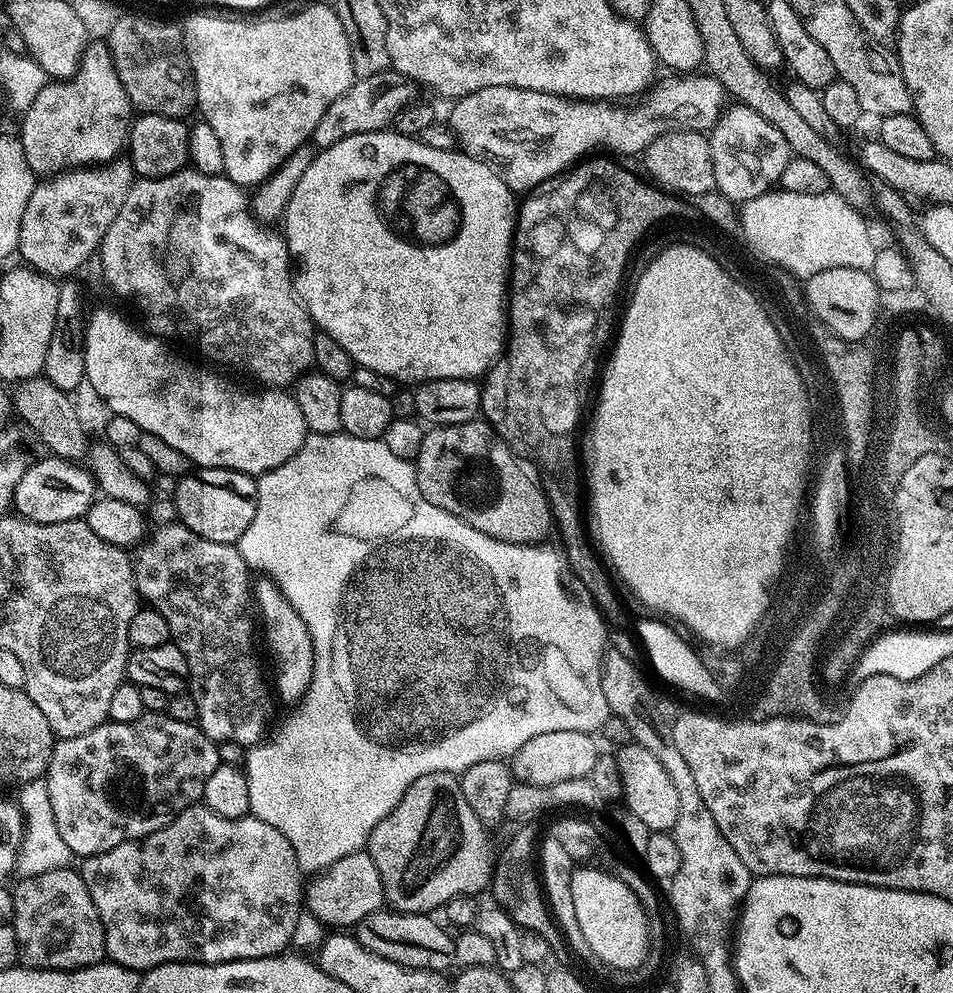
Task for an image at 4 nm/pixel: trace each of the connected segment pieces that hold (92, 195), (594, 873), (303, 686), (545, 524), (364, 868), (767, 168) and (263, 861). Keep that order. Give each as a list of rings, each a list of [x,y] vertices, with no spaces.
[[[117,158],[99,166],[61,173],[59,176],[37,183],[36,188],[30,194],[30,202],[26,202],[26,214],[22,214],[18,245],[18,256],[24,259],[21,261],[44,276],[71,277],[68,276],[71,272],[78,271],[91,256],[93,259],[97,255],[106,230],[110,230],[110,222],[118,218],[118,210],[122,210],[122,202],[126,202],[126,194],[132,189],[133,183],[132,165],[124,158]]]
[[[580,866],[571,874],[572,905],[576,911],[578,930],[594,955],[612,964],[632,966],[646,955],[646,916],[636,894],[617,875],[596,866]]]
[[[260,578],[262,580],[254,584],[254,604],[260,607],[260,620],[264,623],[264,640],[268,643],[268,652],[272,655],[272,664],[276,667],[276,684],[274,680],[274,692],[277,697],[284,700],[295,700],[300,702],[304,700],[308,693],[308,688],[312,682],[312,667],[314,666],[314,650],[312,649],[312,639],[308,633],[306,622],[298,618],[298,610],[290,606],[290,602],[282,594],[282,590],[276,585],[276,581],[269,578]]]
[[[477,418],[454,426],[429,427],[422,438],[422,450],[418,450],[414,463],[418,486],[426,502],[434,502],[434,506],[454,514],[490,538],[511,544],[534,544],[543,541],[548,527],[553,527],[552,509],[548,506],[548,497],[540,487],[539,479],[534,478],[520,457],[508,447],[508,443],[483,419]]]
[[[361,850],[346,858],[338,858],[338,862],[324,869],[313,880],[316,881],[309,883],[306,888],[306,908],[329,929],[351,929],[385,907],[382,878],[367,851]]]
[[[736,106],[736,109],[731,112],[732,109],[721,116],[719,122],[714,125],[708,136],[708,145],[714,162],[716,188],[726,198],[743,202],[758,198],[763,192],[771,192],[779,185],[780,175],[782,170],[786,170],[786,162],[790,153],[786,138],[782,138],[782,130],[770,126],[770,122],[766,122],[766,118],[762,118],[762,114],[743,106]]]
[[[197,802],[191,808],[182,810],[165,828],[159,828],[154,834],[143,836],[141,840],[127,840],[110,850],[100,852],[96,856],[87,857],[83,861],[84,868],[79,869],[81,878],[86,882],[86,890],[90,890],[90,898],[94,898],[94,906],[98,910],[98,918],[104,927],[104,950],[107,959],[123,968],[147,970],[157,968],[160,964],[225,964],[231,960],[257,960],[267,956],[278,956],[292,943],[294,926],[298,926],[298,918],[302,911],[302,893],[305,881],[298,866],[298,858],[294,854],[294,846],[274,830],[266,822],[254,815],[234,818],[222,818],[222,814],[214,814],[214,810],[205,808]]]

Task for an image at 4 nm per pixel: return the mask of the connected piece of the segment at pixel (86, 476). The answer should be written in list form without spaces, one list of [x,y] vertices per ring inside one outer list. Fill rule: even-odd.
[[[51,454],[37,464],[28,464],[18,482],[14,508],[26,520],[39,524],[53,524],[67,520],[79,520],[88,514],[98,489],[87,467],[71,460],[63,460]]]

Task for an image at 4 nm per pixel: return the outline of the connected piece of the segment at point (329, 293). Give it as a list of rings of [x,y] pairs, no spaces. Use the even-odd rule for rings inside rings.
[[[381,130],[381,131],[378,131],[378,132],[367,132],[367,133],[366,133],[366,134],[354,134],[354,135],[353,135],[353,136],[351,136],[351,137],[350,137],[350,138],[342,138],[342,139],[341,139],[341,140],[339,140],[339,141],[338,141],[338,142],[334,142],[334,146],[330,146],[330,147],[329,147],[329,148],[326,148],[326,149],[323,149],[323,150],[320,150],[320,151],[317,151],[317,152],[316,152],[316,153],[315,153],[315,155],[313,155],[313,157],[312,157],[312,161],[311,161],[311,162],[310,162],[310,166],[309,166],[309,167],[308,167],[308,168],[307,168],[307,169],[306,169],[306,171],[305,171],[305,172],[304,172],[304,173],[303,173],[303,174],[302,174],[302,182],[298,182],[298,186],[294,186],[294,194],[293,194],[293,195],[292,195],[292,197],[291,197],[291,198],[290,198],[290,202],[289,202],[289,203],[288,203],[288,205],[287,205],[287,206],[286,206],[286,210],[285,210],[285,211],[284,211],[284,214],[283,214],[283,217],[282,217],[282,225],[283,225],[283,224],[284,224],[284,228],[283,228],[283,227],[282,227],[282,235],[283,235],[283,237],[284,237],[284,239],[285,239],[285,241],[286,241],[286,243],[287,243],[287,246],[288,246],[288,255],[289,255],[289,257],[290,257],[290,260],[291,260],[291,263],[292,263],[292,264],[293,264],[293,265],[294,265],[294,287],[295,287],[295,289],[296,289],[296,297],[298,297],[298,299],[300,299],[300,300],[301,300],[301,302],[303,302],[303,303],[304,303],[304,309],[305,309],[305,310],[306,310],[306,311],[308,311],[308,317],[309,317],[309,318],[310,318],[310,319],[311,319],[311,320],[312,320],[312,323],[313,323],[313,325],[315,325],[315,327],[316,327],[316,328],[317,328],[317,329],[319,329],[319,331],[321,331],[321,332],[325,332],[325,333],[326,333],[326,334],[330,334],[330,338],[334,338],[334,339],[335,339],[335,340],[337,340],[337,342],[339,342],[339,343],[340,343],[340,345],[342,345],[342,346],[343,346],[343,347],[344,347],[344,349],[346,349],[346,354],[350,354],[350,358],[351,358],[351,359],[352,359],[352,361],[354,361],[354,362],[355,362],[355,363],[356,363],[356,364],[357,364],[357,365],[360,365],[360,366],[362,366],[362,367],[368,367],[368,368],[369,368],[369,369],[370,369],[370,370],[374,370],[374,371],[376,371],[376,372],[377,372],[377,373],[378,373],[378,374],[380,374],[380,375],[388,375],[388,376],[389,376],[389,377],[390,377],[390,379],[392,379],[392,380],[394,380],[394,381],[397,381],[397,382],[403,382],[403,380],[405,380],[405,382],[406,382],[406,383],[408,383],[408,384],[405,384],[405,385],[408,385],[408,386],[415,386],[415,385],[418,385],[418,384],[425,384],[425,383],[426,383],[426,381],[427,381],[427,380],[437,380],[437,379],[438,379],[438,378],[462,378],[462,379],[463,379],[463,380],[471,380],[471,379],[473,379],[473,378],[480,378],[480,377],[483,377],[483,376],[484,376],[484,375],[485,375],[485,373],[487,373],[487,371],[488,371],[488,369],[489,369],[489,368],[491,368],[491,367],[492,367],[492,365],[493,365],[493,364],[495,364],[495,363],[496,363],[496,361],[497,361],[497,359],[498,359],[498,357],[499,357],[499,356],[500,356],[500,355],[501,355],[501,352],[502,352],[502,349],[503,349],[503,348],[504,348],[504,347],[505,347],[505,344],[506,344],[506,269],[507,269],[507,268],[508,268],[508,267],[509,267],[509,264],[510,264],[510,253],[511,253],[511,251],[512,251],[512,237],[513,237],[513,229],[514,229],[514,204],[513,204],[513,208],[512,208],[512,200],[514,200],[514,194],[513,194],[513,193],[512,193],[512,191],[511,191],[511,190],[509,190],[509,189],[508,189],[508,187],[507,187],[507,186],[506,186],[506,182],[502,182],[502,178],[501,178],[501,177],[500,177],[500,176],[499,176],[499,175],[498,175],[498,174],[497,174],[497,173],[496,173],[496,172],[495,172],[495,171],[494,171],[494,170],[490,170],[490,166],[486,166],[486,165],[485,165],[485,164],[483,164],[483,163],[482,163],[482,162],[478,162],[478,161],[477,161],[477,160],[475,160],[475,159],[474,159],[474,158],[470,158],[470,157],[469,157],[469,156],[468,156],[468,155],[467,155],[467,154],[466,154],[466,153],[464,153],[464,151],[462,151],[462,150],[453,150],[453,151],[450,151],[450,152],[447,152],[447,151],[446,151],[446,150],[434,150],[434,149],[433,149],[433,148],[431,148],[431,147],[430,147],[430,146],[426,146],[426,145],[425,145],[425,144],[424,144],[424,143],[423,143],[423,142],[422,142],[422,141],[421,141],[421,140],[420,140],[420,139],[418,139],[418,138],[413,138],[413,137],[411,137],[411,136],[403,136],[403,135],[402,135],[402,134],[401,134],[401,132],[398,132],[398,131],[395,131],[395,130]],[[406,160],[409,160],[409,161],[412,161],[412,160],[414,160],[414,162],[416,162],[416,168],[418,168],[418,162],[422,162],[422,166],[429,166],[429,167],[430,167],[430,170],[424,170],[424,178],[420,178],[420,180],[426,180],[426,182],[428,182],[428,184],[430,184],[430,182],[432,182],[432,180],[430,180],[430,172],[432,172],[432,174],[438,174],[438,178],[434,178],[434,182],[436,182],[436,186],[438,186],[438,188],[436,188],[436,190],[438,190],[438,192],[436,192],[436,194],[434,194],[434,196],[432,196],[432,198],[436,198],[436,202],[438,202],[438,204],[444,204],[444,206],[446,206],[446,214],[444,214],[444,222],[446,222],[446,220],[448,220],[448,226],[450,226],[450,232],[448,232],[448,238],[450,238],[450,240],[447,240],[447,242],[442,242],[442,243],[441,243],[441,244],[433,244],[433,245],[431,245],[431,246],[429,246],[429,247],[428,247],[428,248],[427,248],[427,250],[425,250],[425,251],[421,251],[421,250],[419,250],[419,248],[413,248],[413,247],[408,247],[408,244],[404,244],[404,243],[400,243],[400,240],[396,240],[396,239],[393,239],[393,237],[392,237],[392,234],[390,234],[390,232],[400,232],[400,230],[396,230],[396,228],[394,228],[394,206],[392,206],[392,204],[394,204],[394,200],[392,200],[392,198],[390,198],[390,196],[380,196],[380,194],[382,194],[382,192],[384,192],[384,194],[386,194],[386,190],[388,190],[388,184],[390,184],[390,182],[388,182],[388,176],[386,176],[386,174],[388,174],[388,170],[390,170],[390,168],[392,168],[392,166],[396,166],[396,164],[402,164],[402,162],[406,162]]]

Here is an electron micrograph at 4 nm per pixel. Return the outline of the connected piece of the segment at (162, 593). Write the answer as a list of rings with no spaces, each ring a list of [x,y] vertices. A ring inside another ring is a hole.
[[[173,522],[173,524],[166,525],[165,528],[158,529],[152,538],[150,536],[135,549],[132,569],[134,570],[134,578],[136,579],[137,593],[143,599],[145,596],[148,599],[145,601],[151,607],[155,608],[158,614],[164,616],[169,626],[171,643],[176,644],[178,650],[182,650],[182,654],[186,658],[186,666],[188,667],[187,691],[191,693],[194,703],[197,706],[195,723],[209,738],[217,742],[238,742],[245,746],[255,746],[261,743],[265,739],[264,731],[268,728],[268,719],[272,716],[272,700],[274,701],[274,696],[270,691],[269,681],[268,684],[264,681],[264,672],[260,669],[259,662],[256,661],[255,650],[252,649],[252,620],[248,617],[248,604],[250,608],[250,580],[248,584],[248,575],[250,575],[250,569],[242,558],[239,547],[236,544],[210,542],[210,538],[202,538],[198,534],[194,534],[194,530],[190,530],[186,525]]]

